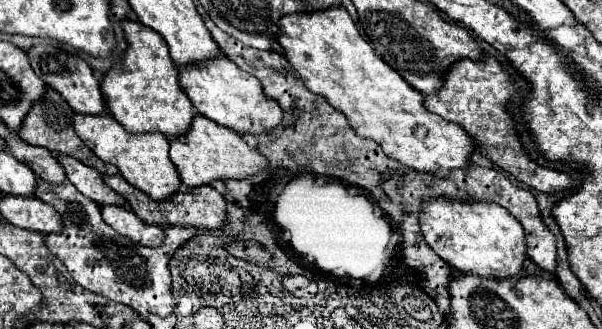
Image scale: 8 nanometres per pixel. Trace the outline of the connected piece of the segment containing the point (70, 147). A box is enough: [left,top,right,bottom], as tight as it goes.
[18,88,118,176]

